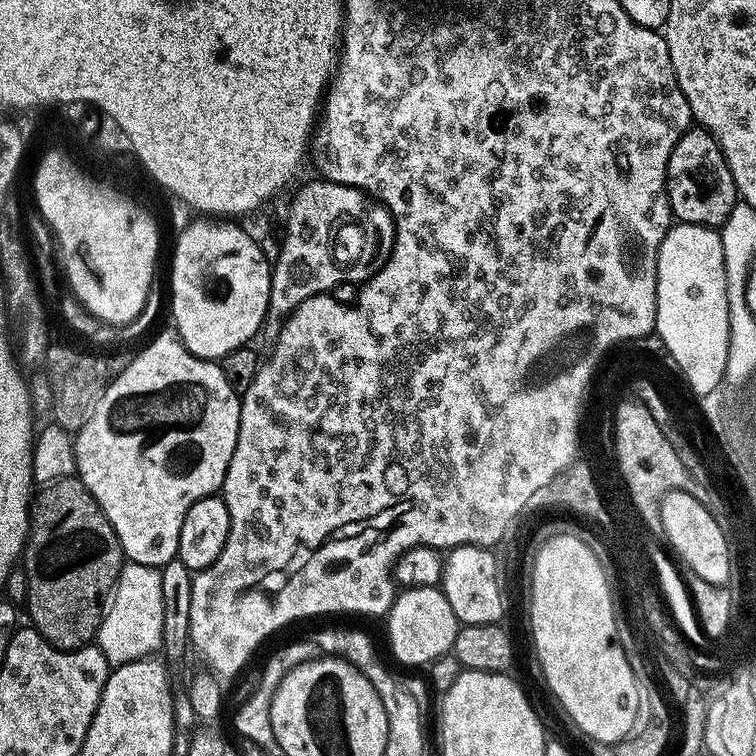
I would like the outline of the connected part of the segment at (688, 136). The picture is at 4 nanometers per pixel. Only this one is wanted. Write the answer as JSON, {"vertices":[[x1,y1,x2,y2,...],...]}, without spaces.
{"vertices":[[699,126,689,128,682,134,682,138,678,138,678,146,674,146,670,162,666,166,664,191,668,193,673,217,681,224,701,224,707,228,719,229,726,222,730,210,738,203,736,183,730,174,730,166,726,166,726,158,718,142,707,130]]}

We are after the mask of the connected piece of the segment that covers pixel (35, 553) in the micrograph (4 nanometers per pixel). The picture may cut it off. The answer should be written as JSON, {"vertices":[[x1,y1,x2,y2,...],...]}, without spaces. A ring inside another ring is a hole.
{"vertices":[[75,475,55,480,35,493,28,517,28,538,24,542,22,563,28,583,26,609,31,627,42,634,55,648,73,652,76,648,91,645,104,621,106,601,111,597,116,579,120,577,126,557,114,534,114,526,106,518,102,506,86,490]]}

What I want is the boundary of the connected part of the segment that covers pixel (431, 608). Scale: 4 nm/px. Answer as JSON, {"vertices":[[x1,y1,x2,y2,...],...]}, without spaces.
{"vertices":[[405,587,392,603,392,609,387,612,387,620,388,644,400,664,427,666,452,651,458,621,439,587]]}

